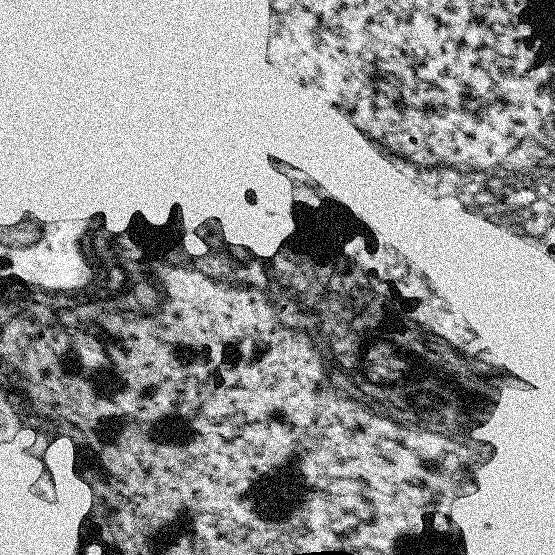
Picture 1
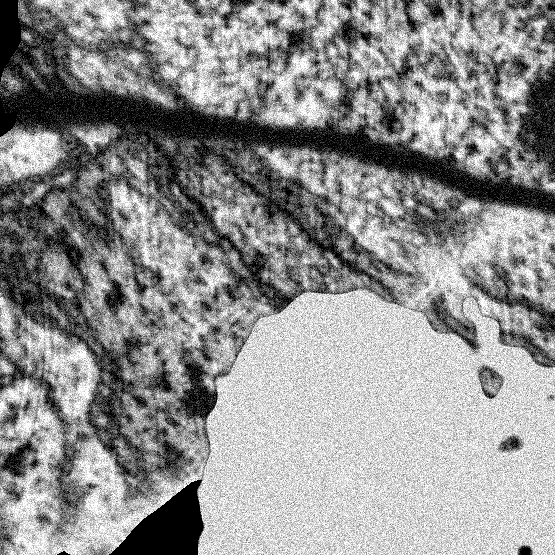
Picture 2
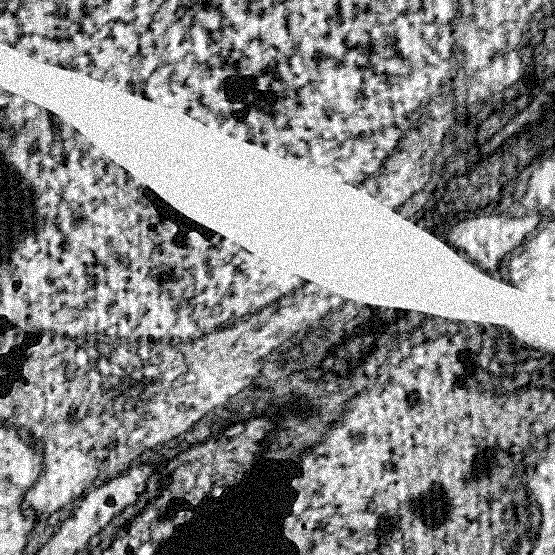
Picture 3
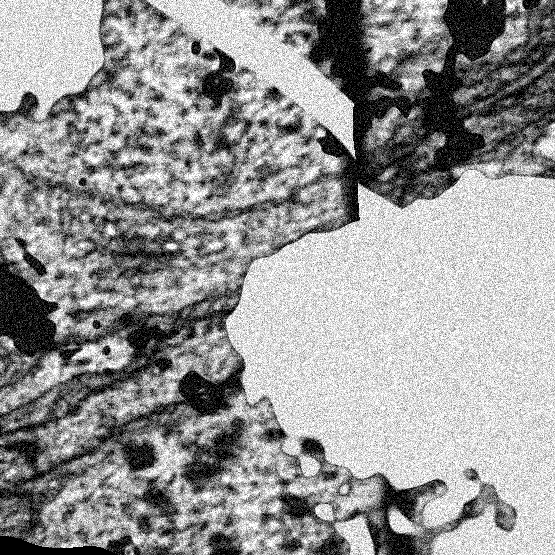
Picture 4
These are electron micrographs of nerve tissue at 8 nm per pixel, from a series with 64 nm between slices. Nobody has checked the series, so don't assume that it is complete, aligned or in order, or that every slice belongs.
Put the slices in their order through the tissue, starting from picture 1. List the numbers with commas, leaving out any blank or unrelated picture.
1, 3, 4, 2

